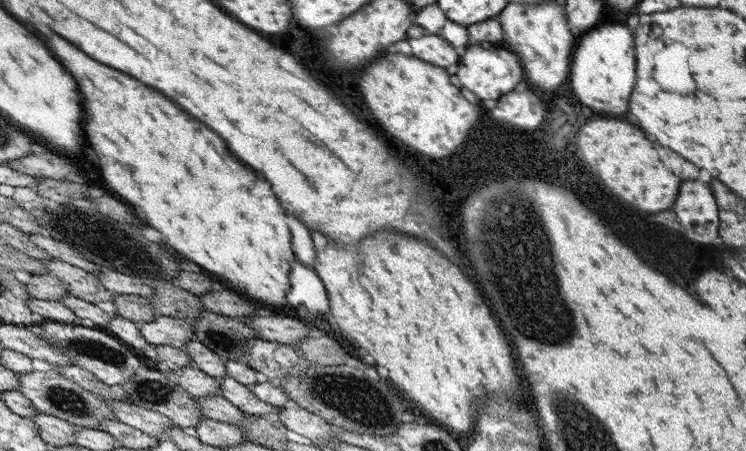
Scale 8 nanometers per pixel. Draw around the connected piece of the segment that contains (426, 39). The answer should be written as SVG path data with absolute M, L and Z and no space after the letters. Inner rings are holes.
M438 34L423 35L421 38L406 39L409 42L409 50L415 58L421 58L425 62L431 62L435 66L451 66L457 64L459 51L449 46Z

